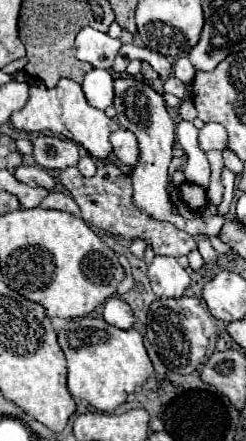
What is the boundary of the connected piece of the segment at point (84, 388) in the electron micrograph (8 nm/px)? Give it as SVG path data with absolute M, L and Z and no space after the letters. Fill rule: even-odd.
M85 316L71 318L57 336L67 358L69 392L73 398L87 400L101 412L113 412L127 400L135 386L141 386L153 374L153 364L145 352L143 336L133 328L121 330L107 324L103 318Z

